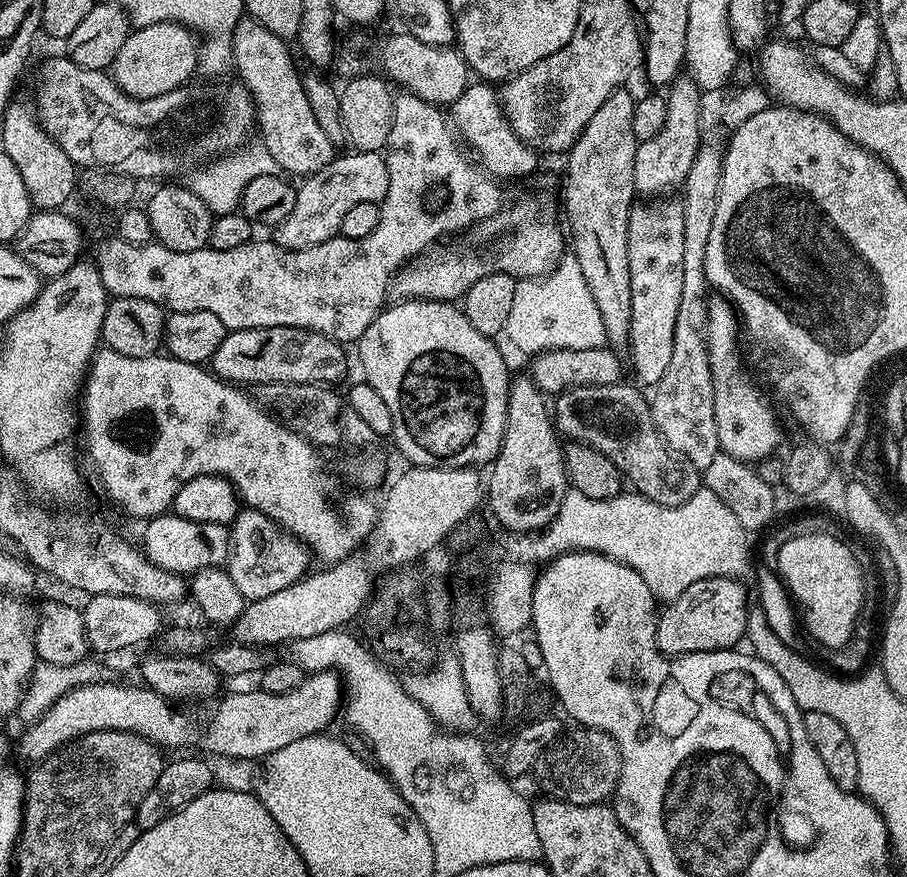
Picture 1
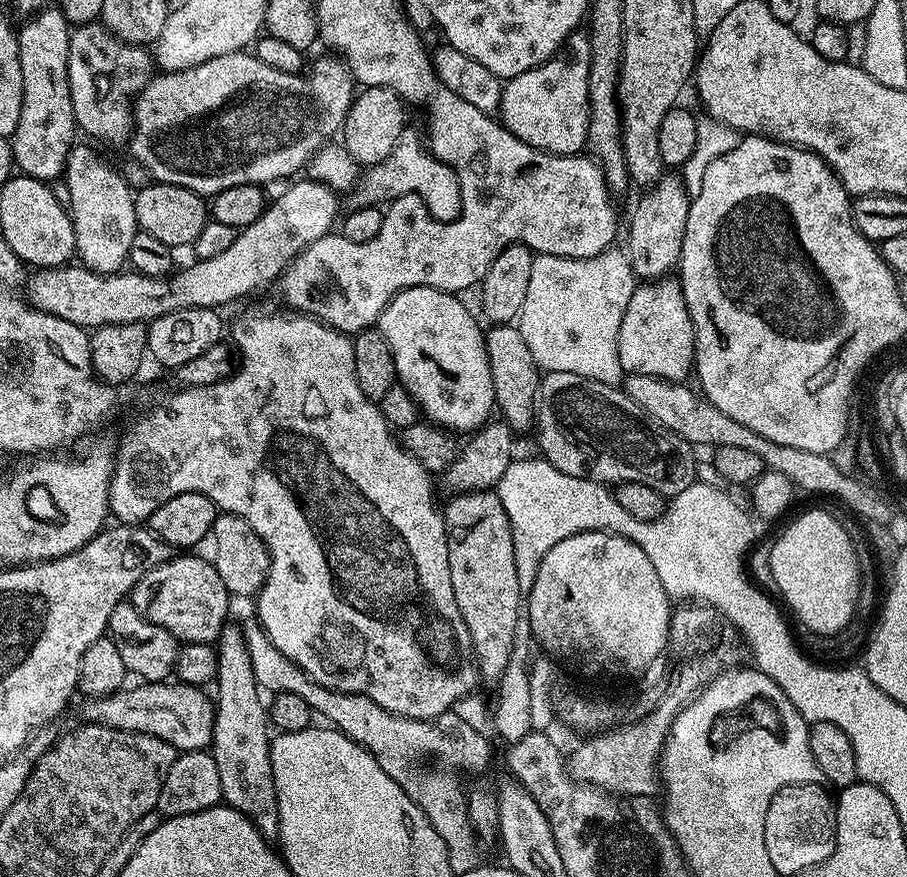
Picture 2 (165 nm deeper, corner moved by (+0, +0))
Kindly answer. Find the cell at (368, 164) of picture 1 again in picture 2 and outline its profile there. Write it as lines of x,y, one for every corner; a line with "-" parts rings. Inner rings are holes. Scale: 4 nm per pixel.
405,126
392,153
382,158
382,162
371,165
365,172
368,173
365,176
363,173
362,179
351,193
351,203
357,208
380,206
397,200
400,196
414,194
422,198
435,220
447,222
460,217
462,185
458,174
449,164
443,164
432,155
421,129
419,132
412,126

